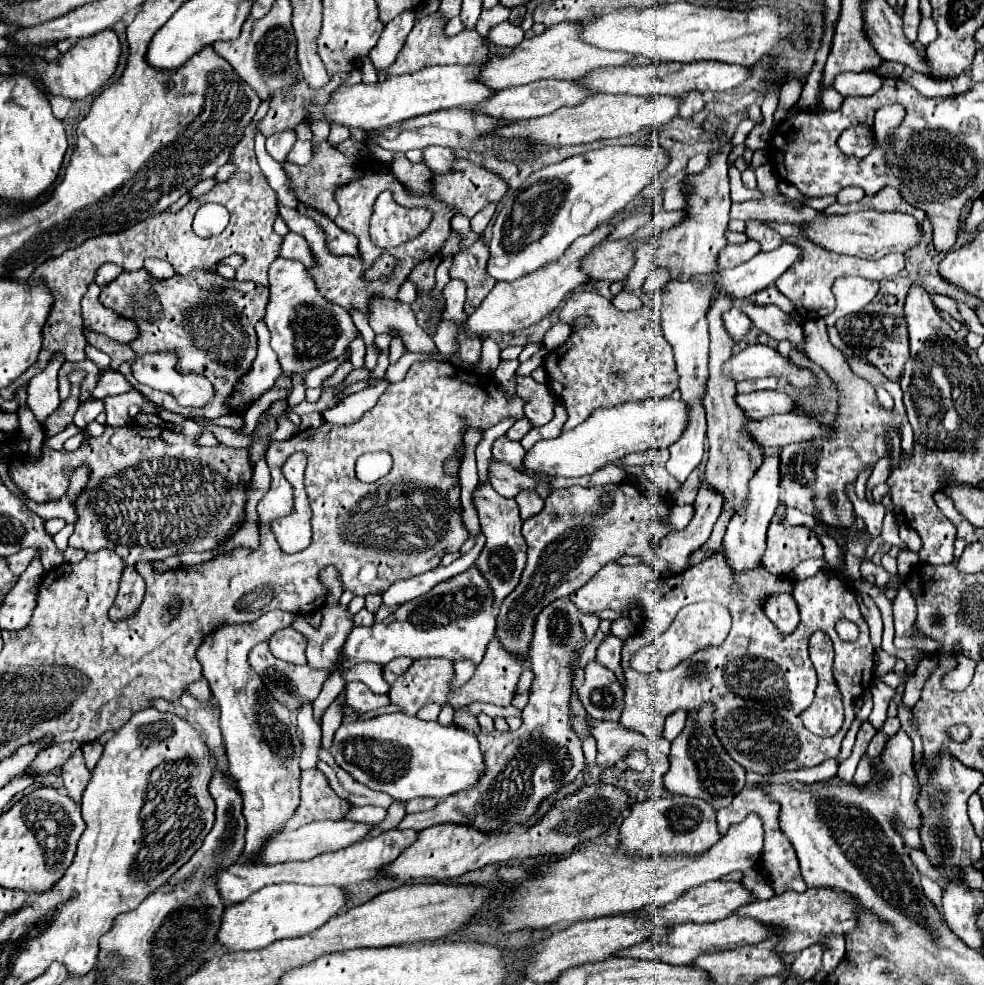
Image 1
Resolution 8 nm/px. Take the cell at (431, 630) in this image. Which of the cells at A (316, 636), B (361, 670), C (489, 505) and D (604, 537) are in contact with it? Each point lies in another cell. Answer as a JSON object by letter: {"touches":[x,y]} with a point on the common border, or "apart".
{"A":{"touches":[344,642]},"B":{"touches":[359,664]},"C":{"touches":[488,585]},"D":{"touches":[495,623]}}

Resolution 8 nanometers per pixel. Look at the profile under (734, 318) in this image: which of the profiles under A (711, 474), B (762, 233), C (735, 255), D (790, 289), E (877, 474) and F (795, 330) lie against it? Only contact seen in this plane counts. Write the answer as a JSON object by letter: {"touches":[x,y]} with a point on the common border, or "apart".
{"A":{"touches":[724,323]},"B":"apart","C":"apart","D":"apart","E":"apart","F":{"touches":[747,315]}}

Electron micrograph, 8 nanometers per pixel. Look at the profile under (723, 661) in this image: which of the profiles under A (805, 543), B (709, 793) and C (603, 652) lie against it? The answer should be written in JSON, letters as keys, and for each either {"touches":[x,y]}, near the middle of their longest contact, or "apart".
{"A":{"touches":[774,573]},"B":{"touches":[728,751]},"C":{"touches":[623,672]}}

